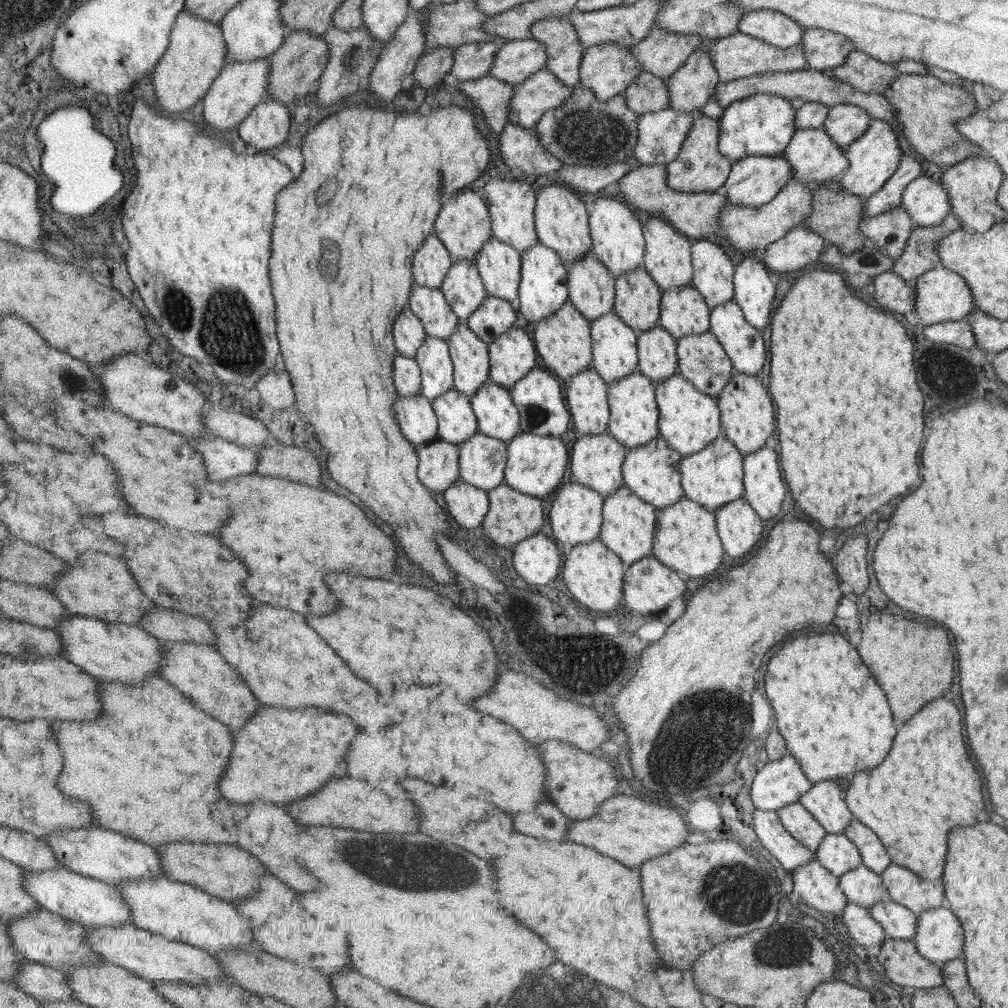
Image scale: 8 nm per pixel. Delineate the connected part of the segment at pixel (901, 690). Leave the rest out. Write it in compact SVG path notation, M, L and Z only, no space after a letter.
M872 614L862 626L858 652L863 663L876 676L876 682L886 692L894 712L894 724L902 726L926 702L940 698L950 688L954 678L954 656L950 650L948 632L934 624L912 622L894 614Z

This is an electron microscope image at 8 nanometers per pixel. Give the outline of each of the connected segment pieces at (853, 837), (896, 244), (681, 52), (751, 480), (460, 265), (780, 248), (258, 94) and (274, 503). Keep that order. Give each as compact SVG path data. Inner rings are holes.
M853 819L843 833L858 847L863 856L862 865L876 874L880 875L892 863L891 856L887 853L879 836L871 828Z
M900 204L890 212L865 217L860 221L860 234L893 259L902 256L908 237L915 226L911 214Z
M653 26L650 34L632 46L631 51L641 62L643 71L669 78L703 41L700 35L673 33Z
M762 448L748 454L744 463L744 498L764 520L780 514L780 502L786 494L786 482L782 480L778 454L774 450Z
M468 259L454 261L440 289L459 318L474 314L488 295L479 269Z
M802 224L791 229L780 240L769 244L762 251L763 259L768 268L778 272L804 269L808 262L821 256L825 245L820 235Z
M268 57L248 62L234 61L223 68L223 74L212 84L211 91L201 101L203 104L203 115L214 134L221 135L229 128L243 122L252 110L268 94L268 75L271 69Z
M258 472L241 474L228 481L222 481L220 488L228 490L232 488L232 484L234 484L234 500L229 501L234 516L230 517L232 524L224 528L220 540L224 540L224 544L232 544L232 548L240 552L240 560L248 564L248 572L252 572L252 578L248 578L248 592L252 592L252 596L256 596L258 600L264 600L274 606L292 608L294 612L300 614L324 616L338 608L338 598L324 584L326 574L350 572L374 578L384 574L394 574L398 562L396 544L392 552L392 540L372 520L368 520L366 514L356 504L352 504L344 496L338 496L322 486L304 485L298 480L274 478ZM244 496L252 496L254 506L244 506L244 508L236 506L235 498L238 498L238 504L244 504L240 502L240 498Z

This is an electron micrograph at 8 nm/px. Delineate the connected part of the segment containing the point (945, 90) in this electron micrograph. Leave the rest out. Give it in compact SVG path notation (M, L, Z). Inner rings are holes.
M903 74L897 76L888 87L885 97L892 103L897 112L899 132L916 150L917 155L941 167L954 166L969 156L982 155L981 148L969 141L958 129L957 122L975 113L976 100L974 87L963 89L956 85L943 83L930 74Z

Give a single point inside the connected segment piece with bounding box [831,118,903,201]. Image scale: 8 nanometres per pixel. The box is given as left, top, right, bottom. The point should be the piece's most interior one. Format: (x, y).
(873, 157)

